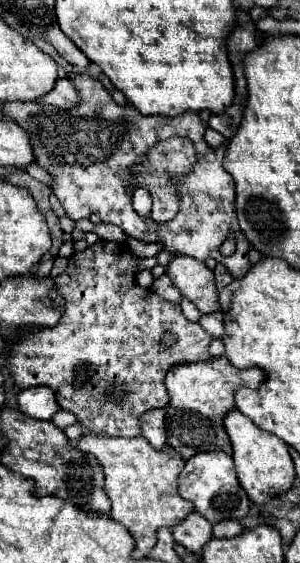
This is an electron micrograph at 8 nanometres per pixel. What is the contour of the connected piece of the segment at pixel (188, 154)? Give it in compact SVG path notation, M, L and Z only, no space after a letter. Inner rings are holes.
M171 137L171 139L159 141L155 147L151 147L147 153L147 159L143 159L135 167L135 173L133 173L135 179L131 179L131 187L148 188L152 197L151 217L154 221L165 223L175 217L180 203L175 185L176 179L183 173L189 173L189 169L195 161L197 161L197 153L195 153L193 143L183 137Z

